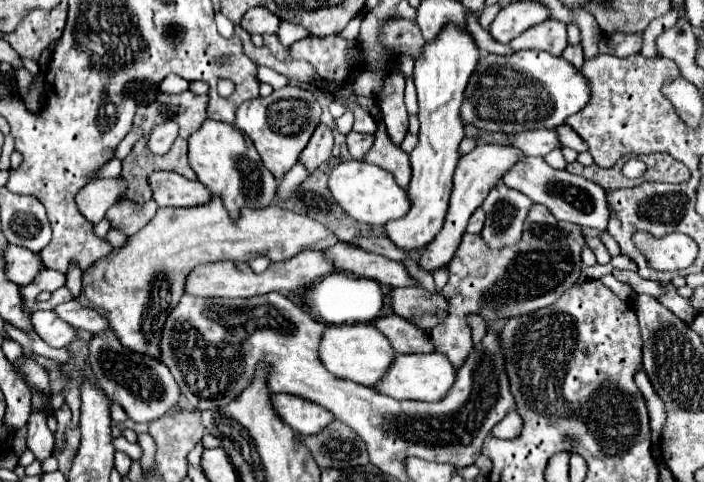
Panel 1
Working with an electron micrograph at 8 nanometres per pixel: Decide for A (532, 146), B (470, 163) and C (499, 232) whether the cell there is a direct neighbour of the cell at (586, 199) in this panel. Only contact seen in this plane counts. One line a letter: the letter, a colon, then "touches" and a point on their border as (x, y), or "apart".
A: touches (536, 155)
B: touches (511, 168)
C: touches (519, 191)

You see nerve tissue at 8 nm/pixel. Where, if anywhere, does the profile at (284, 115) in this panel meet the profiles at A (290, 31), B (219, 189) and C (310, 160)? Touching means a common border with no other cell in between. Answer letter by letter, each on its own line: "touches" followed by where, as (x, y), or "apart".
A: apart
B: touches (256, 152)
C: touches (307, 142)

